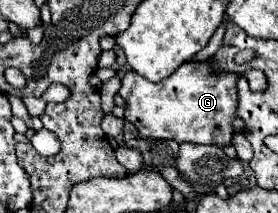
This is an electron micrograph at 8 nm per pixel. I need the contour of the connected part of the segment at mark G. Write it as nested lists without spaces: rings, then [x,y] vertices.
[[[186,62],[160,84],[152,84],[136,72],[128,72],[122,78],[118,94],[126,102],[124,118],[134,122],[140,138],[174,140],[178,144],[214,144],[218,148],[230,144],[232,120],[236,118],[236,74],[224,72],[216,76],[206,62]]]

